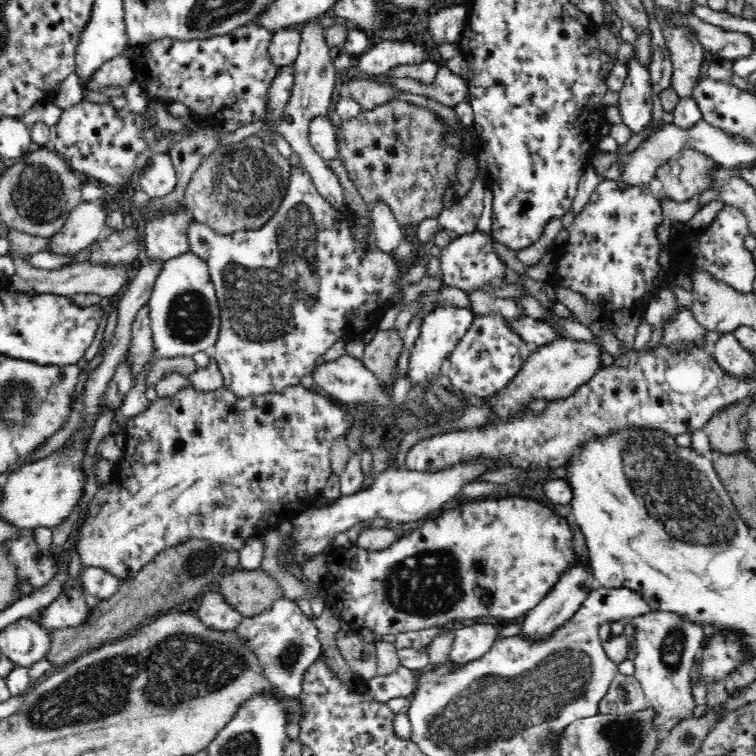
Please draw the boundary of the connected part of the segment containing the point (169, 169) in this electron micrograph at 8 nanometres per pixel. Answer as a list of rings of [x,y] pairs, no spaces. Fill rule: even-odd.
[[[166,154],[150,155],[151,159],[140,174],[141,188],[149,199],[157,202],[176,192],[178,177],[171,158]]]

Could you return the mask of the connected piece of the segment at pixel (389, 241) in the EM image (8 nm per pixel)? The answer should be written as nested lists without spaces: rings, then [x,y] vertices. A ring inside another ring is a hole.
[[[376,204],[370,206],[372,219],[372,235],[376,249],[380,252],[393,255],[400,242],[402,242],[402,227],[399,226],[394,215],[391,214],[387,206]]]

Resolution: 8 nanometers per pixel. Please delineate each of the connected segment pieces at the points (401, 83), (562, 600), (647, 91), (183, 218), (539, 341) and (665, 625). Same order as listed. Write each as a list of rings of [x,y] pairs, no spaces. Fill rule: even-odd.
[[[441,63],[436,84],[432,84],[432,86],[422,86],[417,80],[411,78],[384,77],[382,82],[396,85],[404,92],[414,95],[432,96],[440,104],[451,108],[454,108],[460,102],[464,102],[464,100],[468,100],[468,96],[471,96],[468,82],[460,75],[452,73],[444,63]]]
[[[577,559],[576,564],[572,567],[561,577],[559,584],[546,594],[546,598],[525,614],[526,617],[520,623],[519,636],[521,638],[529,640],[529,642],[542,642],[548,636],[552,636],[554,632],[558,631],[558,628],[562,628],[576,614],[582,601],[586,598],[587,592],[596,587],[589,565]]]
[[[635,58],[628,61],[628,78],[626,78],[624,86],[619,92],[620,112],[622,115],[622,123],[624,123],[632,132],[636,134],[640,130],[644,130],[650,122],[652,122],[652,87],[650,82],[650,73],[648,69],[640,66]]]
[[[181,208],[176,214],[164,214],[158,220],[146,224],[144,242],[144,255],[142,260],[147,262],[166,262],[186,252],[185,224],[188,219],[188,211]]]
[[[526,315],[510,320],[510,327],[514,331],[518,331],[524,337],[526,344],[534,349],[545,344],[550,344],[553,340],[560,338],[558,327],[554,327],[548,321]]]
[[[654,609],[631,619],[634,636],[634,676],[638,679],[649,704],[659,713],[656,727],[662,733],[668,731],[680,721],[685,720],[688,711],[696,706],[690,680],[690,671],[694,658],[699,654],[704,638],[704,625],[694,619],[672,610]]]

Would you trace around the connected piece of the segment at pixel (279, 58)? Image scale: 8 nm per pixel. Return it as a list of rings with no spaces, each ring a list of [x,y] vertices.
[[[297,27],[277,31],[268,42],[267,58],[278,68],[291,63],[297,58],[300,40],[300,31]]]

